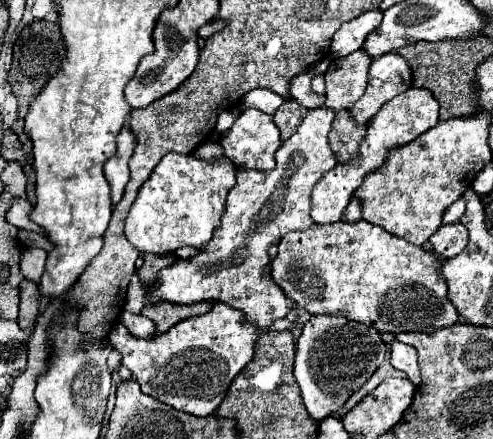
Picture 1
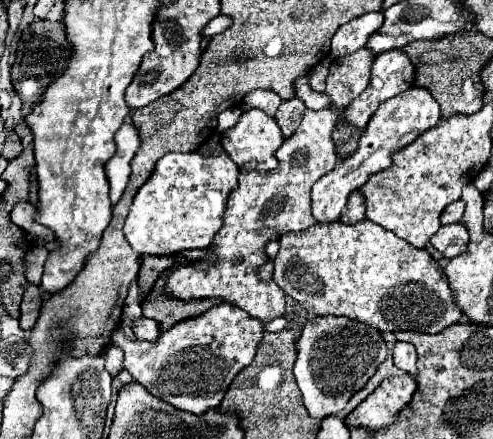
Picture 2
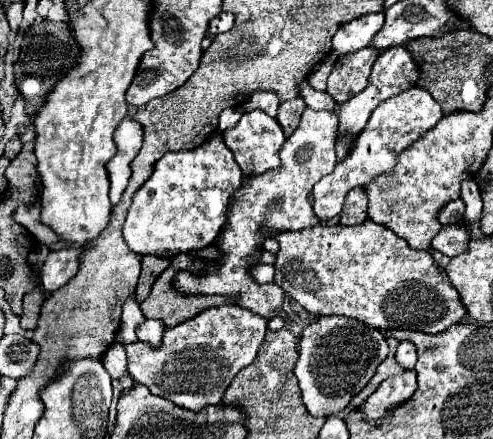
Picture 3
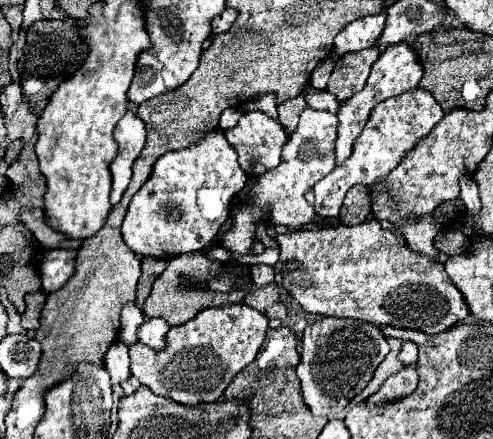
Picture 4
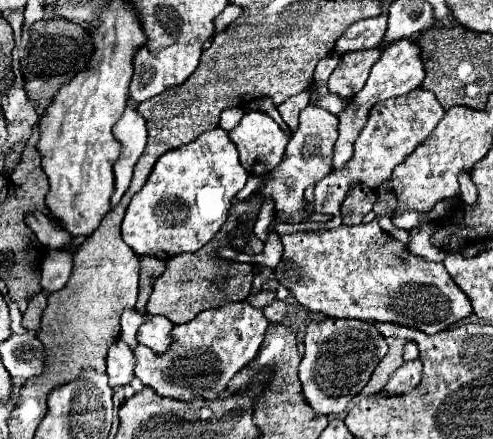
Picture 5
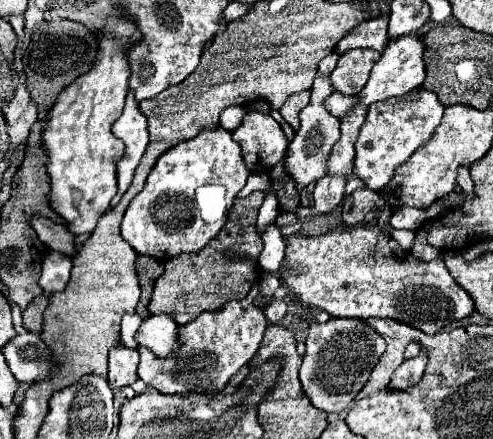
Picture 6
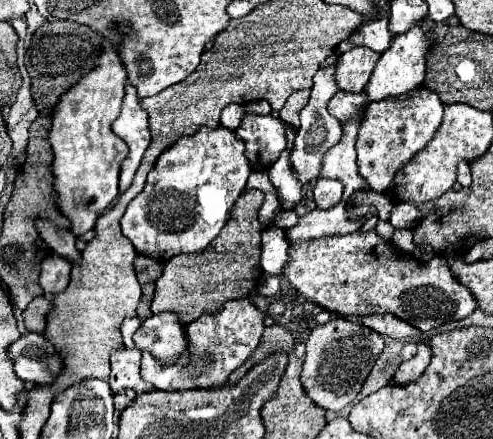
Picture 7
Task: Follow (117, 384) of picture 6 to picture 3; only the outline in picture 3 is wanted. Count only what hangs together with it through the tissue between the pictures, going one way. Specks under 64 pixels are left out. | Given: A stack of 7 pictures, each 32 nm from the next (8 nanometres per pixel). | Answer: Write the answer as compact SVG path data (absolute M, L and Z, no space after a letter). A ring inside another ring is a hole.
M112 344L108 352L104 354L104 368L112 376L112 380L118 380L122 374L126 374L126 352L122 344Z

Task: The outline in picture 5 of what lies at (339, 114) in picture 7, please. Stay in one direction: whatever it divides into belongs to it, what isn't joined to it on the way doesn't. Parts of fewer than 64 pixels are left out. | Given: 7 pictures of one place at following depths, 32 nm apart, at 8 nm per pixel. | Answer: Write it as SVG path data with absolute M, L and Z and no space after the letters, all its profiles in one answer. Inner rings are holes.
M308 88L308 92L310 92L310 100L316 100L316 104L318 104L320 108L324 108L324 110L336 114L336 116L338 116L338 114L346 108L346 104L348 104L348 100L344 100L344 98L340 98L340 96L334 96L334 94L312 96L312 88Z

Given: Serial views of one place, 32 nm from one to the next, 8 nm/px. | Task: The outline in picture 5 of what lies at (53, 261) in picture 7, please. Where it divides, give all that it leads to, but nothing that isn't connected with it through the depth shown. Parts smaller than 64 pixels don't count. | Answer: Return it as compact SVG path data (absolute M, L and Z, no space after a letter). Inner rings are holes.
M54 250L42 259L40 267L42 290L44 292L62 290L72 274L72 252Z

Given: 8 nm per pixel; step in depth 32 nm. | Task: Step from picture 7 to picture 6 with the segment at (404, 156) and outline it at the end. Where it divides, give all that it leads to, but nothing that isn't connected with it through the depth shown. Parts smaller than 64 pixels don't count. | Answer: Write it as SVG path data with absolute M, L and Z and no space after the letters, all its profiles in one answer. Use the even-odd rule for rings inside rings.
M416 88L404 96L372 104L356 140L354 176L362 179L368 188L376 192L382 190L390 182L394 170L430 140L442 120L442 114L444 106L438 102L438 96L424 88Z

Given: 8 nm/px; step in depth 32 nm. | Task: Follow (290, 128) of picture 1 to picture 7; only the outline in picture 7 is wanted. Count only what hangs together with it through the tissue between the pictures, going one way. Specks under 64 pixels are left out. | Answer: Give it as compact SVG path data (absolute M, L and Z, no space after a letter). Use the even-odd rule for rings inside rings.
M310 90L294 92L294 94L286 100L284 108L280 110L280 118L282 118L286 124L298 128L298 126L300 126L300 118L298 118L298 114L300 114L300 110L308 104L308 98L310 98Z

